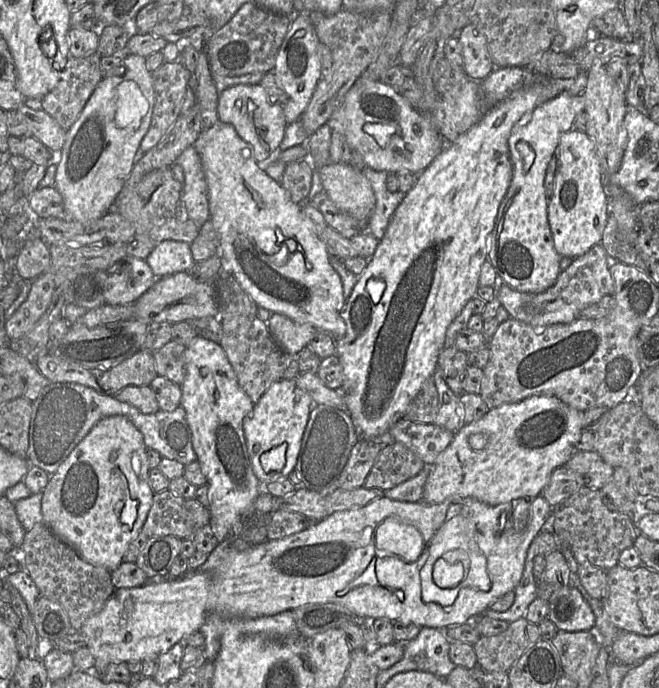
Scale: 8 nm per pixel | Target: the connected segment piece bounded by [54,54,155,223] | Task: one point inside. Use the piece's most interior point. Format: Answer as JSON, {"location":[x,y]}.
{"location":[97,157]}

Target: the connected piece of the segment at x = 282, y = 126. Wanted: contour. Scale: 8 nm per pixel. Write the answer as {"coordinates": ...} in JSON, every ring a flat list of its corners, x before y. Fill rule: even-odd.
{"coordinates":[[236,85,219,94,218,120,234,126,238,135,252,146,253,156,260,164,280,147,288,125,283,106,272,104,265,89,259,85]]}

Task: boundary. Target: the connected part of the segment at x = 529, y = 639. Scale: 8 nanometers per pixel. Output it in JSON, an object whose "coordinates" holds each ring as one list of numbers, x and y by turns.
{"coordinates":[[521,618,503,633,481,637,473,645,478,667,484,672,508,672,539,640,539,626]]}

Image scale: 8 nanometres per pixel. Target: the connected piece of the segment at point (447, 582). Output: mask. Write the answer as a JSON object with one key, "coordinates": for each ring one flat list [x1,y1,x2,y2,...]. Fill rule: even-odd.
{"coordinates":[[464,550,445,553,434,565,433,581,442,589,452,589,468,576,470,561]]}

